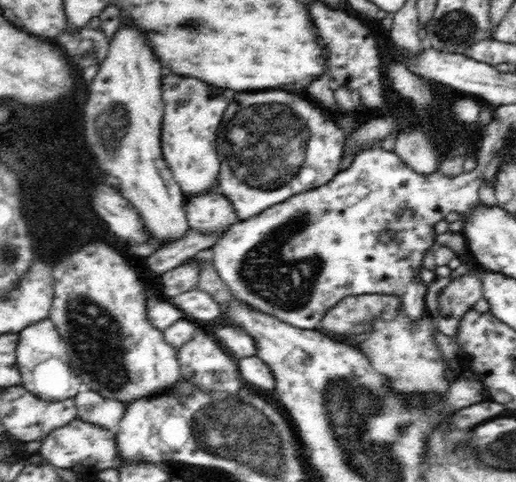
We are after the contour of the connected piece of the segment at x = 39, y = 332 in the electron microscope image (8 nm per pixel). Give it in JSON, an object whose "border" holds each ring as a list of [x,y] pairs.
{"border":[[[44,318],[18,332],[16,344],[17,365],[21,372],[21,385],[34,396],[56,402],[75,397],[80,392],[81,378],[71,365],[69,351],[56,325]]]}

